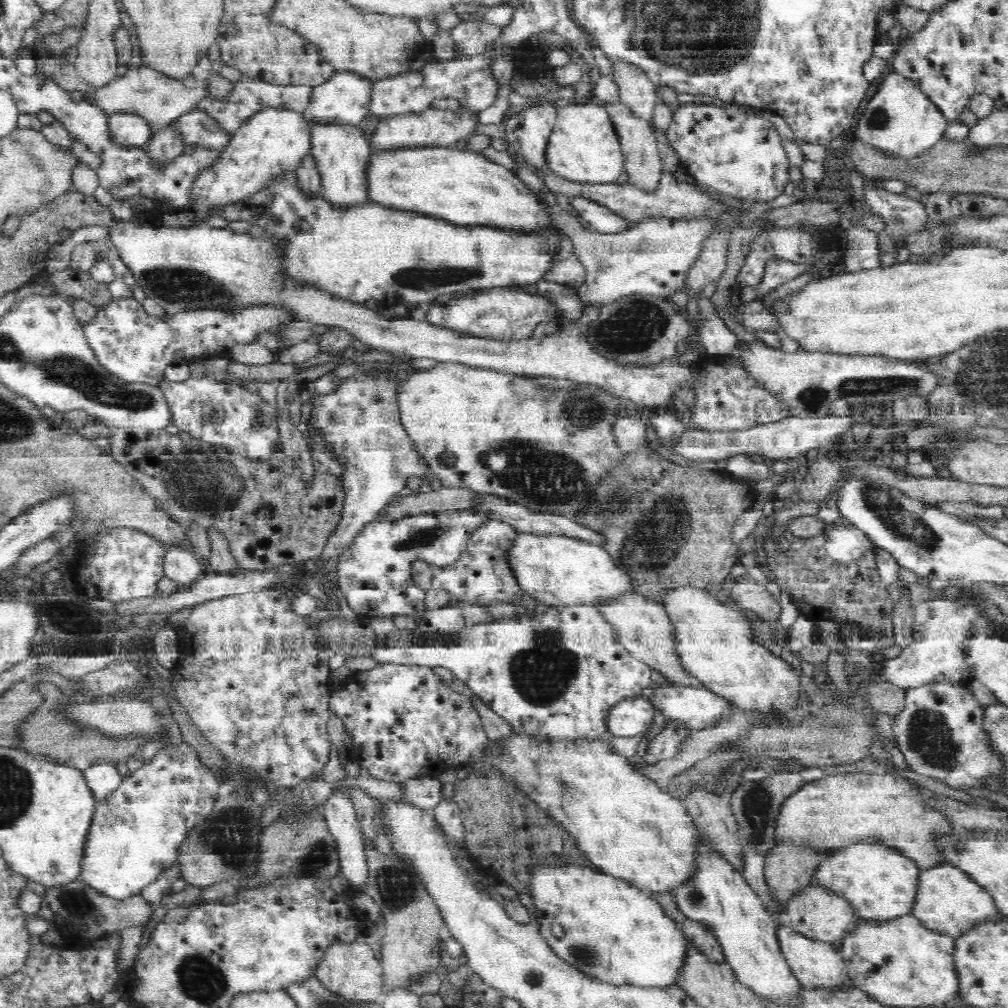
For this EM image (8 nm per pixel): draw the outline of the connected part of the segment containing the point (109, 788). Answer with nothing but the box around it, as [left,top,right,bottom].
[83,761,122,801]

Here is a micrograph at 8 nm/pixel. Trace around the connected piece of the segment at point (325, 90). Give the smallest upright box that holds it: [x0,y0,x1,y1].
[302,72,370,127]

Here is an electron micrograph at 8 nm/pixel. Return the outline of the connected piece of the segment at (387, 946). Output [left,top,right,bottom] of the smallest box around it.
[359,832,446,989]

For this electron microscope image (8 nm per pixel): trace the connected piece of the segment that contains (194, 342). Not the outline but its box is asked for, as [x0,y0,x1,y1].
[85,298,290,386]

